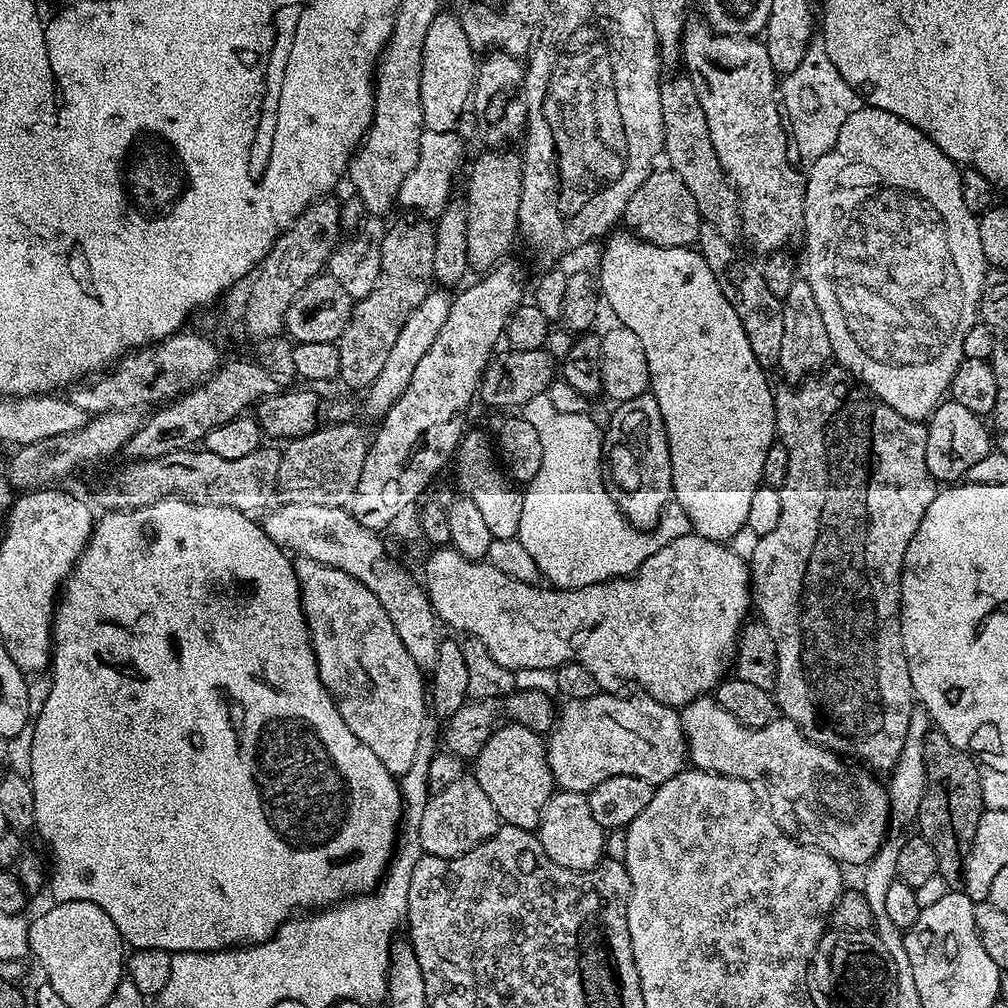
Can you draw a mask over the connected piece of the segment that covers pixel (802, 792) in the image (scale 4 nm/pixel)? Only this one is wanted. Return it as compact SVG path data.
M711 695L692 700L679 709L679 713L686 741L686 756L693 769L717 772L720 776L751 780L761 785L769 784L773 794L784 803L785 814L802 831L813 836L811 839L815 847L833 856L841 865L863 866L874 858L890 832L889 789L883 783L880 785L871 771L851 768L845 757L806 738L804 731L792 720L777 718L761 728L746 726L738 722L730 710L716 703Z

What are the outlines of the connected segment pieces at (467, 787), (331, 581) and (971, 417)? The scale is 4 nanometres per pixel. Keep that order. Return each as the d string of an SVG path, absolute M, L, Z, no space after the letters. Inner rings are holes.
M464 774L442 791L429 795L426 810L422 810L420 846L427 855L449 860L486 842L486 838L500 829L501 823L500 815L494 810L494 802L486 798L482 786L478 786L471 775Z
M300 558L295 561L296 577L300 583L300 604L304 607L304 621L308 623L308 637L316 655L318 674L338 706L338 714L342 714L342 722L350 726L351 732L399 778L414 766L414 754L418 754L418 740L422 738L422 726L430 716L430 700L426 695L426 676L410 658L406 646L402 646L402 638L398 638L398 630L394 622L390 622L390 614L374 598L374 594L358 578L338 570L334 566L326 566L322 562L314 562Z
M951 398L945 399L935 408L931 416L927 417L926 427L926 466L937 482L960 482L965 479L974 466L986 458L988 452L993 451L994 440L988 437L988 428L981 417L976 416L966 406L958 406Z

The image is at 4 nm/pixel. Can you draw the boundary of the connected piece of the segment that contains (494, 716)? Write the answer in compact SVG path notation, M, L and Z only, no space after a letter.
M517 690L508 696L485 700L469 699L468 703L463 704L453 716L447 717L442 728L443 747L455 756L474 758L480 753L485 742L491 738L495 728L505 722L521 724L541 734L551 733L558 715L557 709L555 707L552 709L552 699L549 693L538 690L526 690L525 692Z

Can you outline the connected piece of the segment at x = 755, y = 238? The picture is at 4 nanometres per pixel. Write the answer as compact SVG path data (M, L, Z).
M690 18L684 24L683 64L688 81L698 94L698 102L702 102L702 114L706 114L706 126L710 126L714 154L718 154L718 162L722 162L722 170L740 200L740 231L743 239L748 239L749 246L761 254L787 249L787 244L795 236L797 239L804 230L806 176L803 171L792 168L790 132L782 115L782 104L778 99L778 73L774 66L770 66L768 45L751 36L723 36L720 32L713 32L702 18Z

